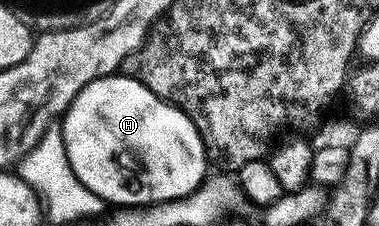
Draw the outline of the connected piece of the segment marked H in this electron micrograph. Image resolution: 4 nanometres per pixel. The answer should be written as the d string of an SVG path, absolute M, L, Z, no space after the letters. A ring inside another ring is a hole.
M106 75L104 79L85 85L62 116L61 130L73 173L94 195L101 197L104 204L145 207L147 204L185 198L204 186L206 179L203 178L207 175L209 160L191 118L129 75Z

